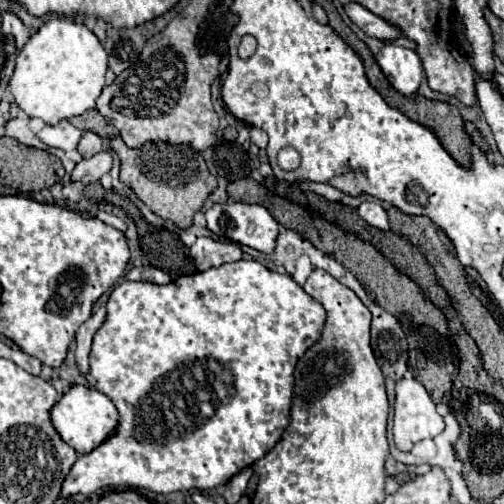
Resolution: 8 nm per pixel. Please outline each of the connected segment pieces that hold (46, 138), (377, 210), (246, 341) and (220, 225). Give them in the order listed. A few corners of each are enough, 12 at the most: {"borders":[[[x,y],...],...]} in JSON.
{"borders":[[[69,120],[45,126],[37,136],[47,146],[75,150],[83,132]],[[379,202],[357,208],[367,224],[389,230],[387,212]],[[237,260],[123,280],[117,434],[59,498],[207,490],[291,422],[325,308]],[[229,200],[205,212],[217,236],[271,254],[279,224],[263,206]]]}

